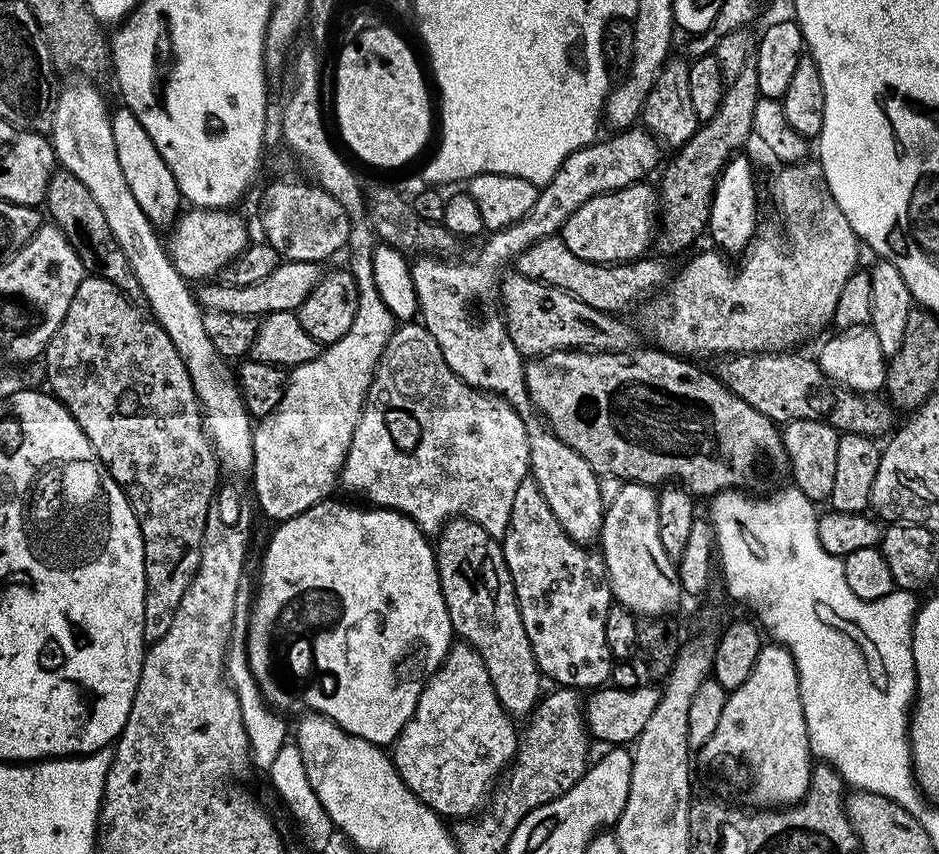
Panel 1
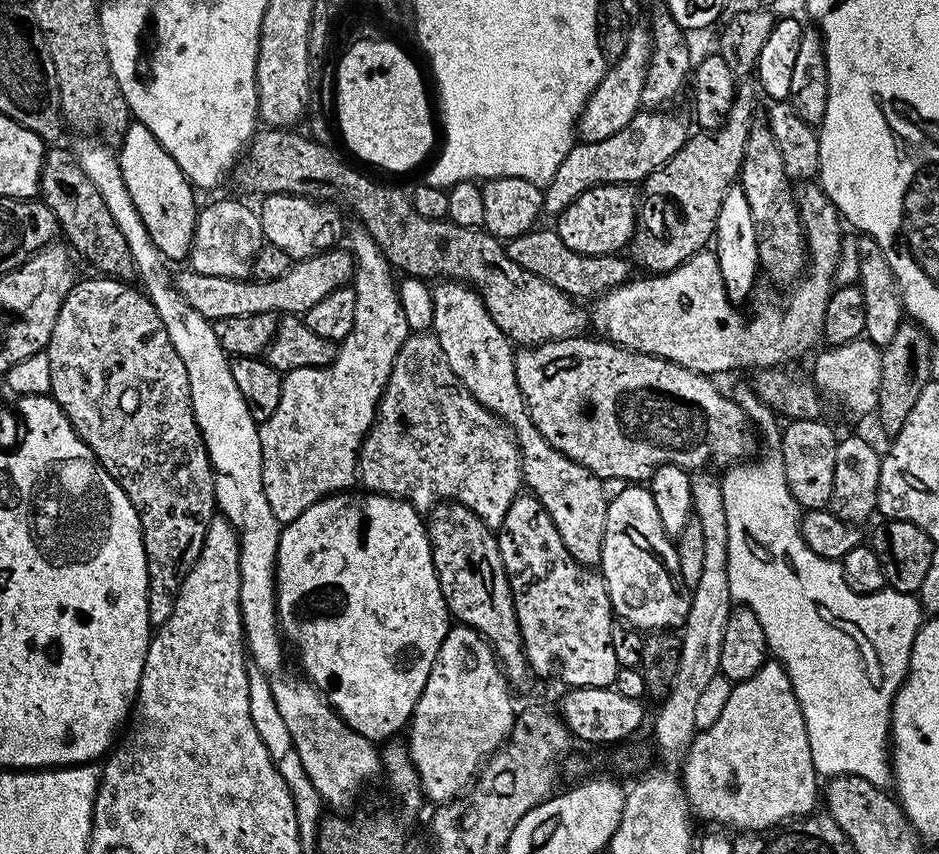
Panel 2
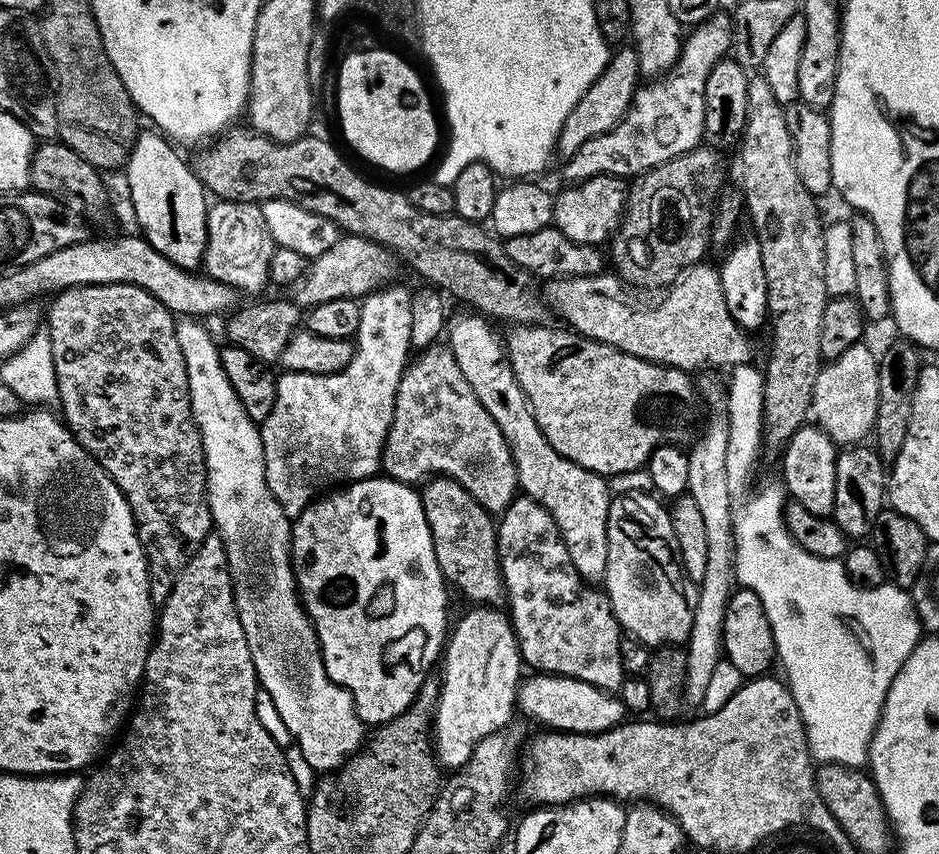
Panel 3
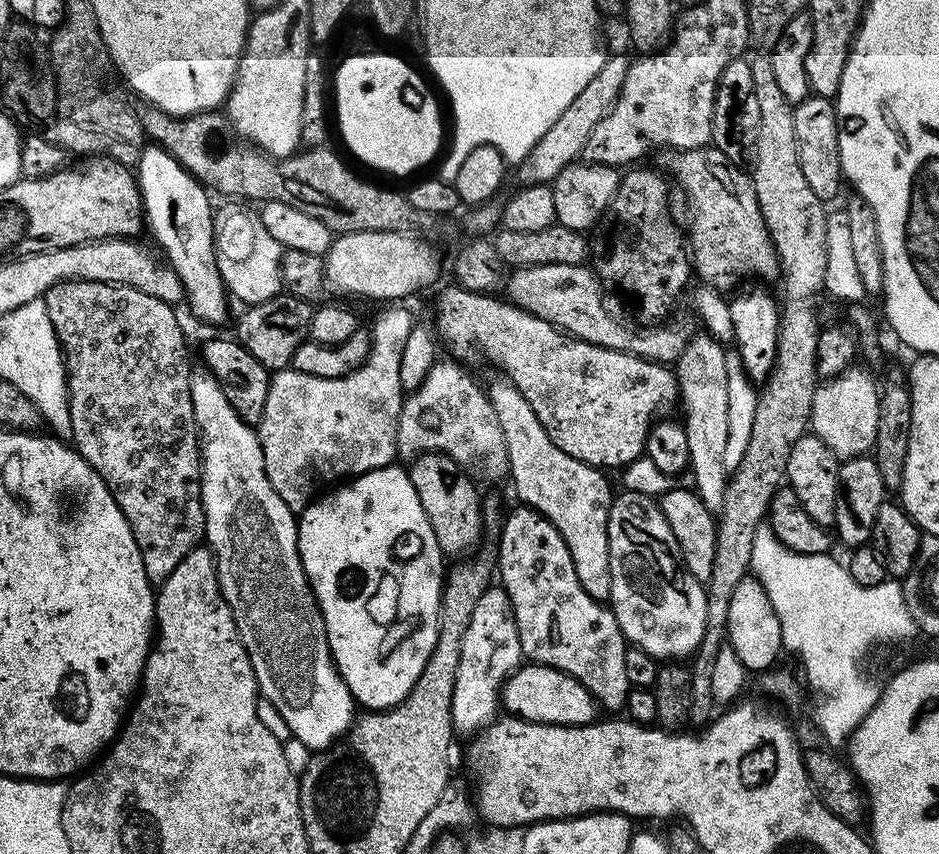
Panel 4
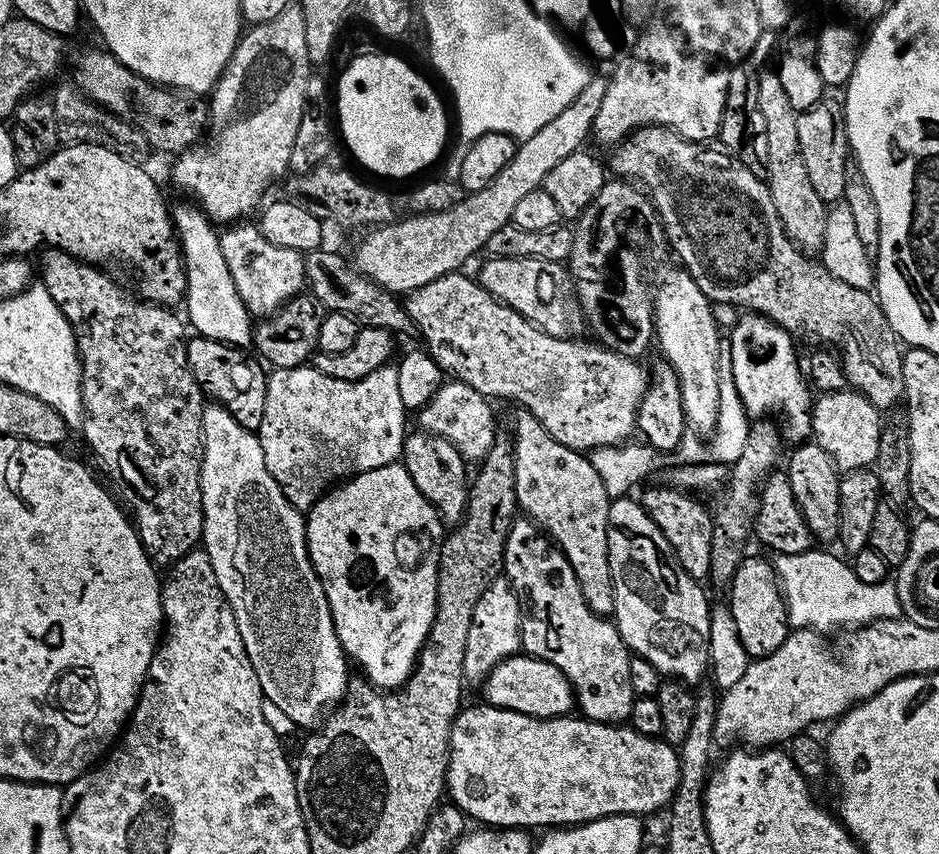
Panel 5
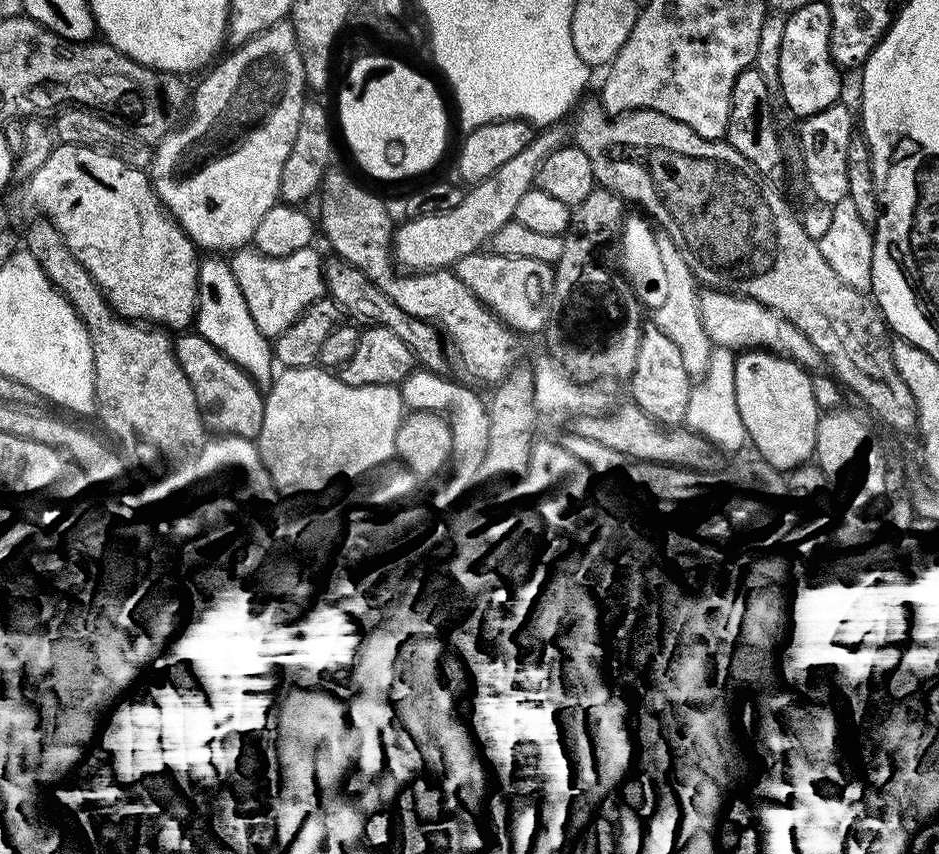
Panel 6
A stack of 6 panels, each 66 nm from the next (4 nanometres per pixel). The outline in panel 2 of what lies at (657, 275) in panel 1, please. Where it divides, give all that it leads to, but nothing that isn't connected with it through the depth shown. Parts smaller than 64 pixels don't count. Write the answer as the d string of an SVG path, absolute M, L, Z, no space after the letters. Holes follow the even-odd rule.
M537 226L531 232L522 234L518 238L507 241L506 251L510 262L518 262L522 270L530 270L530 274L538 274L546 282L550 282L558 290L562 290L567 296L581 298L595 298L605 292L616 288L629 279L629 261L623 255L587 256L578 254L558 238L558 234L551 228Z

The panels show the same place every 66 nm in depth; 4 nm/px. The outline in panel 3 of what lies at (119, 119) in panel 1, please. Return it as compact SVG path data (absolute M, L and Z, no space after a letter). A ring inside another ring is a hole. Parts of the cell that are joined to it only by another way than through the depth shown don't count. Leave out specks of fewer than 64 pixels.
M144 130L137 135L126 165L132 212L140 223L139 231L150 242L150 246L158 250L158 254L170 258L170 262L183 268L199 269L208 237L209 197L193 165L189 161L187 164L172 149L175 148L173 141L159 131L151 131Z

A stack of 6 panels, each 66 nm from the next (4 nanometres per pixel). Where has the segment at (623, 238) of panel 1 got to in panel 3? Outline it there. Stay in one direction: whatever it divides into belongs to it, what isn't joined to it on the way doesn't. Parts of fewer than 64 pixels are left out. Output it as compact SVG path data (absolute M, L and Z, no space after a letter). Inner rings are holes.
M595 176L589 180L569 183L554 196L554 214L552 224L570 242L594 244L597 246L611 241L620 227L620 217L624 214L626 203L626 184L619 176Z

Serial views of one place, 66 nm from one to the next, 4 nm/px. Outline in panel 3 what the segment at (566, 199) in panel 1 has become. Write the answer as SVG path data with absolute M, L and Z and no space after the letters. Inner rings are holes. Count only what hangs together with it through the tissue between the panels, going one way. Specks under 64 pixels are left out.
M720 15L709 16L703 24L695 25L685 35L678 62L665 76L649 79L637 87L634 98L618 126L614 126L598 138L590 138L590 142L586 142L582 150L567 157L565 164L568 165L564 168L565 181L579 182L595 176L635 178L643 172L649 172L654 166L673 160L675 156L686 154L692 148L701 147L706 122L706 78L710 78L710 70L714 70L716 63L729 55L732 47L731 19L727 15ZM472 310L464 311L468 312L460 312L453 320L451 317L447 321L446 343L458 362L458 370L462 370L466 382L470 382L478 402L486 406L486 414L498 422L498 430L502 430L506 438L514 458L519 491L538 501L552 515L579 572L588 578L603 577L608 553L608 508L612 504L607 479L570 462L570 458L562 458L562 454L546 442L528 407L528 399L520 388L512 363L508 361L501 337L499 340L492 333L493 325L483 315Z

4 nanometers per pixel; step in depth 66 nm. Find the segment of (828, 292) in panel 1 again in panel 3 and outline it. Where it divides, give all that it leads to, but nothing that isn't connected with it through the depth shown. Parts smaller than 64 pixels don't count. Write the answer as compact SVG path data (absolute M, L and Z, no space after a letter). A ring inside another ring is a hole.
M708 262L693 264L667 288L659 293L657 300L651 300L644 290L633 290L615 274L598 276L557 276L543 285L542 296L547 307L552 308L568 320L567 327L578 332L588 340L597 340L609 344L612 348L622 350L626 354L634 354L643 360L655 364L663 364L665 368L683 368L685 370L721 370L731 369L737 364L751 364L753 337L745 332L739 324L730 318L730 310L726 310L724 291L719 271Z

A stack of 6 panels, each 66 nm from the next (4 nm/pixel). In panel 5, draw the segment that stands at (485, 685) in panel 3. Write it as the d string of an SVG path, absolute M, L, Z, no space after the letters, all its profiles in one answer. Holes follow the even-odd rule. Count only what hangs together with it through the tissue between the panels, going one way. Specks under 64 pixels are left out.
M499 578L485 590L474 607L469 638L466 641L464 680L484 681L490 674L492 665L499 664L507 656L515 656L520 651L520 603L512 585Z

